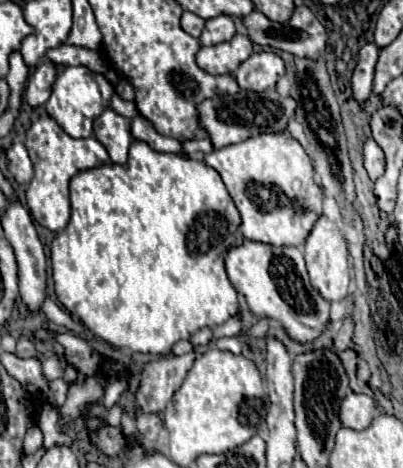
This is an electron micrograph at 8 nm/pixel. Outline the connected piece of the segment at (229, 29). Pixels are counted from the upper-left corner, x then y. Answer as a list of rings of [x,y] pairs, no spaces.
[[[217,16],[217,18],[207,20],[205,30],[203,30],[199,42],[203,46],[213,46],[213,44],[219,44],[219,42],[227,42],[229,38],[233,38],[233,34],[235,34],[235,22],[233,22],[233,18],[229,18],[229,16]]]

